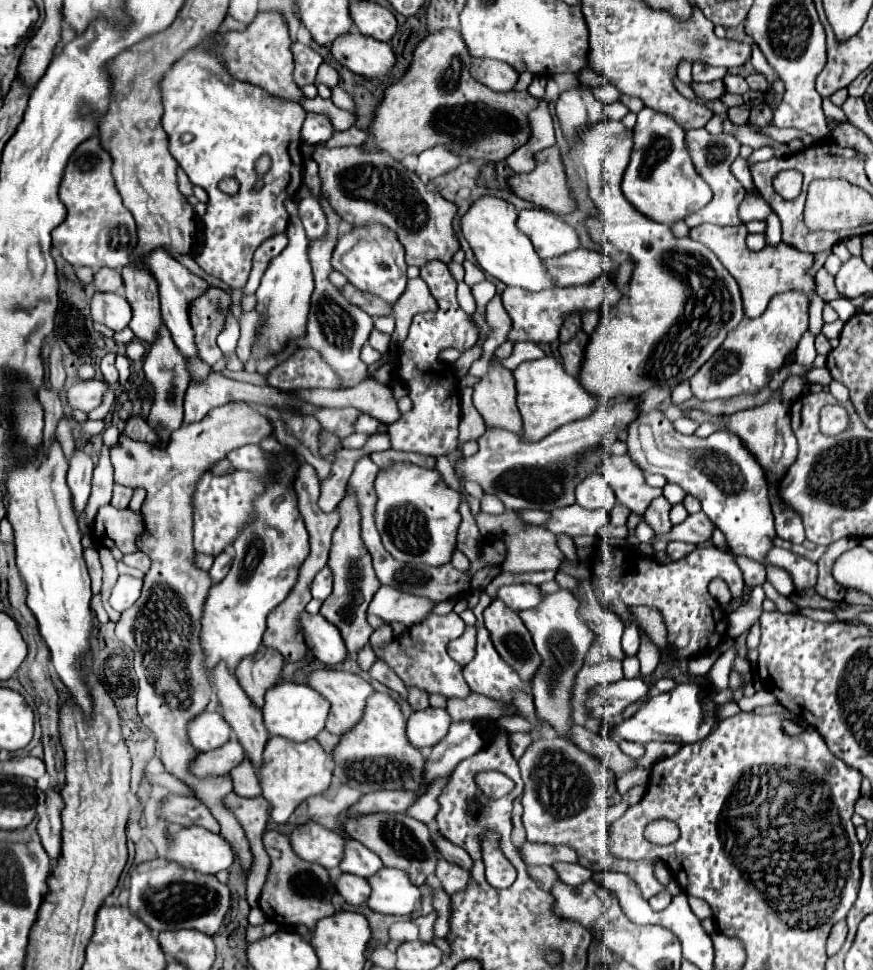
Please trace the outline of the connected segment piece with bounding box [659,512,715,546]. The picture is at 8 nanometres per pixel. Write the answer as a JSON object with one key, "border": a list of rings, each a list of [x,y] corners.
{"border":[[[697,512],[697,514],[691,514],[679,526],[673,526],[673,530],[669,534],[659,536],[659,538],[665,538],[665,540],[683,540],[687,544],[699,546],[699,544],[705,544],[705,542],[711,540],[713,530],[715,530],[715,524],[709,520],[709,516],[705,512]]]}

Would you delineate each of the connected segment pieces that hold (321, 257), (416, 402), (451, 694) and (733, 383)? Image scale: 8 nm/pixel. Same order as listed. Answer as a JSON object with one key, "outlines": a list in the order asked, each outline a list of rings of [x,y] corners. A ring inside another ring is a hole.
{"outlines":[[[[329,224],[329,228],[327,228],[323,238],[309,240],[307,254],[309,254],[309,262],[311,262],[311,268],[313,268],[313,274],[315,274],[315,292],[313,292],[313,298],[311,298],[307,334],[303,338],[299,338],[299,340],[291,340],[281,354],[275,354],[271,358],[261,360],[257,364],[257,372],[259,374],[269,374],[269,370],[273,370],[281,362],[285,362],[299,348],[313,348],[313,350],[317,350],[321,354],[321,358],[339,376],[341,388],[351,388],[351,386],[357,386],[363,380],[367,380],[367,366],[361,362],[359,354],[361,354],[363,344],[367,342],[367,338],[369,338],[369,334],[373,330],[373,320],[371,320],[369,314],[365,314],[357,306],[353,306],[351,302],[343,300],[339,288],[335,288],[327,280],[327,274],[333,270],[331,268],[331,250],[335,248],[335,242],[337,242],[337,226],[331,226],[331,224]]],[[[429,262],[429,266],[421,268],[421,278],[429,286],[433,298],[439,304],[437,312],[415,314],[409,326],[409,336],[401,344],[397,372],[401,382],[405,382],[409,390],[409,398],[413,400],[413,410],[403,414],[397,422],[389,424],[389,438],[393,450],[419,452],[427,456],[451,456],[457,450],[457,426],[461,418],[459,408],[459,388],[449,372],[449,366],[439,362],[439,352],[445,348],[455,348],[459,352],[469,350],[477,342],[477,332],[469,322],[469,316],[457,304],[455,288],[457,282],[447,270],[443,262]]],[[[449,612],[445,616],[439,614],[427,614],[423,622],[409,628],[409,632],[393,638],[389,644],[371,646],[375,656],[383,660],[401,680],[407,688],[419,688],[425,694],[441,694],[447,700],[449,698],[465,698],[471,694],[471,688],[467,686],[461,666],[455,664],[447,654],[447,644],[461,636],[465,630],[465,622],[455,614]]],[[[787,292],[777,294],[767,312],[755,320],[745,318],[735,330],[731,330],[723,346],[703,364],[703,370],[691,378],[691,390],[699,400],[731,398],[737,394],[755,394],[769,382],[769,372],[779,370],[785,364],[785,356],[797,346],[803,332],[809,326],[809,302],[805,294]]]]}

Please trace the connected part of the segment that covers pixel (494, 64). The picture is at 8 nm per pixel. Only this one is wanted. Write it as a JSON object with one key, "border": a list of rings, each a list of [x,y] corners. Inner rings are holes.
{"border":[[[471,56],[471,76],[477,82],[489,86],[491,90],[507,92],[507,90],[513,90],[519,74],[515,70],[511,70],[511,66],[507,66],[505,62]]]}

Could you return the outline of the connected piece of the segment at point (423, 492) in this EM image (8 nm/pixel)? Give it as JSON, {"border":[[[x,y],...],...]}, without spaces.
{"border":[[[393,462],[377,472],[375,494],[375,526],[383,546],[395,560],[421,562],[427,566],[443,566],[451,562],[461,524],[461,496],[443,482],[437,470],[421,468],[411,462]]]}

